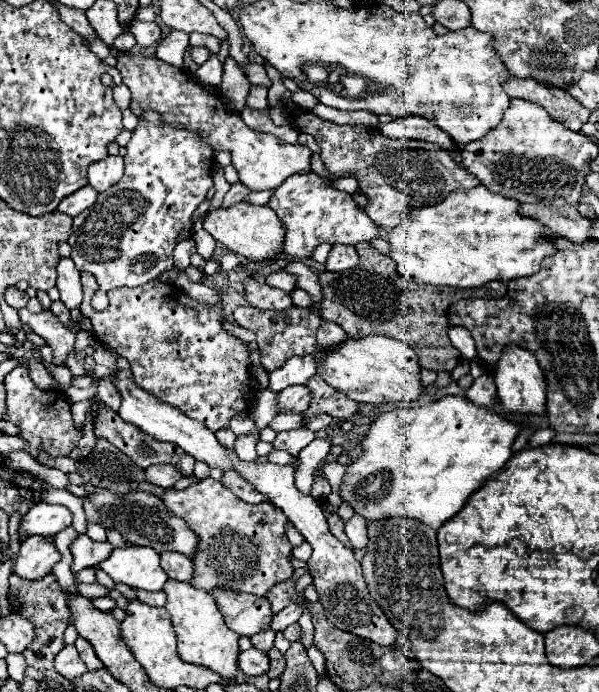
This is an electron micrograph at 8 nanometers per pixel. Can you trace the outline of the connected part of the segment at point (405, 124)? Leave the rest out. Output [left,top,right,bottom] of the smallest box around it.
[380,116,454,150]

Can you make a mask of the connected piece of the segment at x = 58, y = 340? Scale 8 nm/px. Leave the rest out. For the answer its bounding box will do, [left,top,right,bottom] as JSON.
[20,308,76,366]

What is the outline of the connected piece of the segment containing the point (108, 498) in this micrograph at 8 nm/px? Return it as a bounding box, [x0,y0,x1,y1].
[82,488,198,558]

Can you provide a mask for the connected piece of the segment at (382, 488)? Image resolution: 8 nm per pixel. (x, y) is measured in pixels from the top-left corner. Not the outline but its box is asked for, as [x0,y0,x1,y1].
[340,396,520,528]

